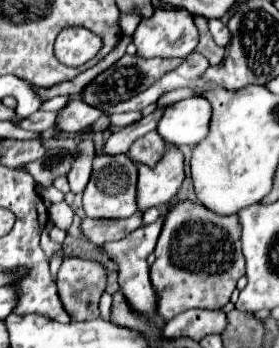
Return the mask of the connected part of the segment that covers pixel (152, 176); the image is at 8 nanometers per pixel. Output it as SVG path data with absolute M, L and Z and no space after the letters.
M165 143L165 153L155 167L139 167L137 205L139 211L163 207L169 203L185 181L185 155L177 145Z

